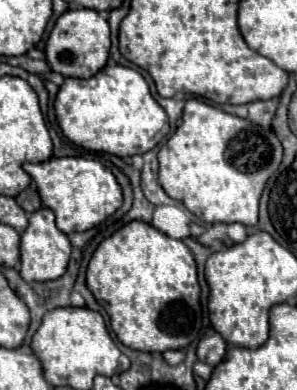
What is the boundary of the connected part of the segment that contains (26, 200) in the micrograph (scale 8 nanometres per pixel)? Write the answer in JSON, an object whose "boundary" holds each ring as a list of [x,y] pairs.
{"boundary":[[[32,186],[26,188],[24,192],[20,192],[20,194],[16,196],[16,202],[18,202],[18,206],[20,206],[24,212],[28,212],[28,214],[36,212],[36,210],[42,206],[40,196],[38,196],[36,188],[32,188]]]}

